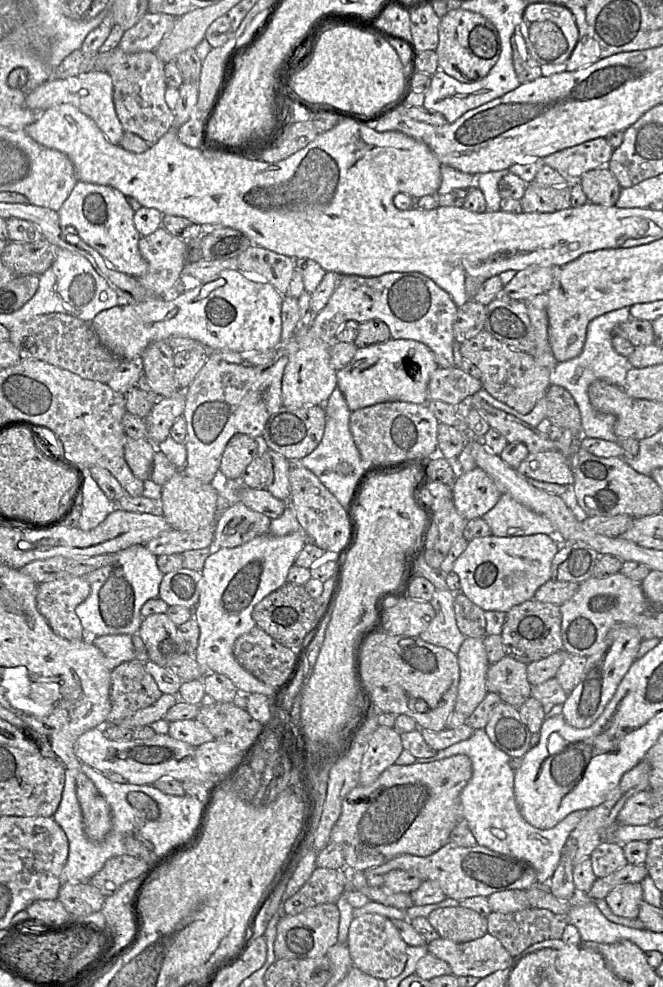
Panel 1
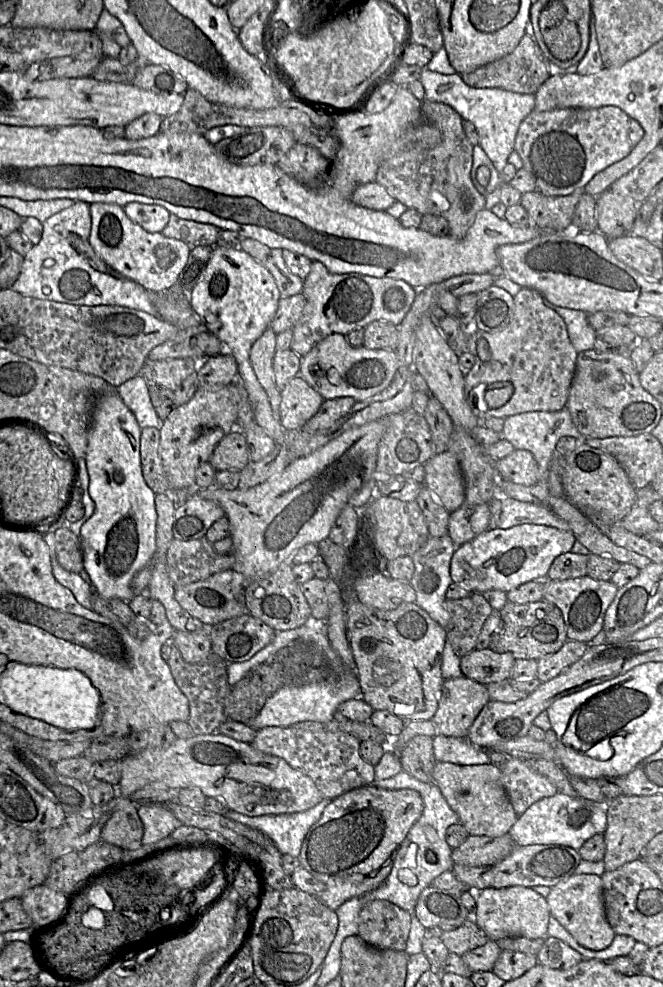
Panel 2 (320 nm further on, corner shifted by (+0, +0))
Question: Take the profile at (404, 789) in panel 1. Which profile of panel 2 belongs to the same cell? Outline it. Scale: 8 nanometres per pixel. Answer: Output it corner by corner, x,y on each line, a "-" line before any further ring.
367,785
334,798
306,834
298,857
300,866
325,884
319,900
336,911
348,899
377,889
390,874
402,842
423,809
421,795
412,789
390,790

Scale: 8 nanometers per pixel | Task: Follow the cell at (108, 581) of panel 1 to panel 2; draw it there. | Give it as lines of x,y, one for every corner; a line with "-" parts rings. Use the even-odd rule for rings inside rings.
116,389
98,398
92,412
85,457
89,494
95,510
80,531
83,564
98,594
128,604
134,597
132,578
150,562
153,563
156,551
156,494
148,487
142,474
141,431
135,415
-
115,471
123,474
121,483
114,480

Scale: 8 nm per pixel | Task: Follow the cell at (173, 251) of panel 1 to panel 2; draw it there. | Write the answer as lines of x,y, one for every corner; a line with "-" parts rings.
171,214
162,234
186,243
193,250
198,246
214,247
220,230
212,224
186,220

